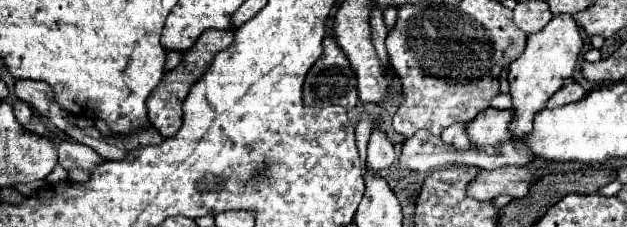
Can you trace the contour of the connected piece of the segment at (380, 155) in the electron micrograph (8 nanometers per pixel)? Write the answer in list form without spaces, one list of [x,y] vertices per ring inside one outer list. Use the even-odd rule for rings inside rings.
[[[377,118],[371,140],[369,140],[369,148],[367,148],[367,170],[381,172],[381,170],[389,168],[393,164],[393,160],[395,160],[393,144],[389,142],[389,138],[385,136],[385,132],[381,128],[381,118]]]

